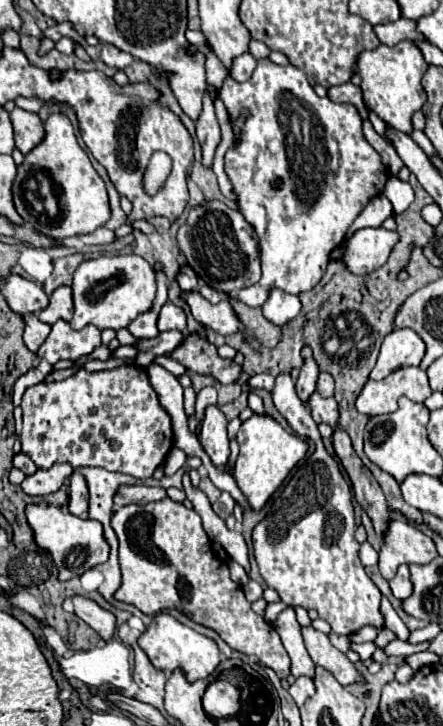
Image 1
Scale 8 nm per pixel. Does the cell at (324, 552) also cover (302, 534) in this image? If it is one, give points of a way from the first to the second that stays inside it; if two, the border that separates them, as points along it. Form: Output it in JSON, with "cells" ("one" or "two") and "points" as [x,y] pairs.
{"cells":"one","points":[[313,545]]}

